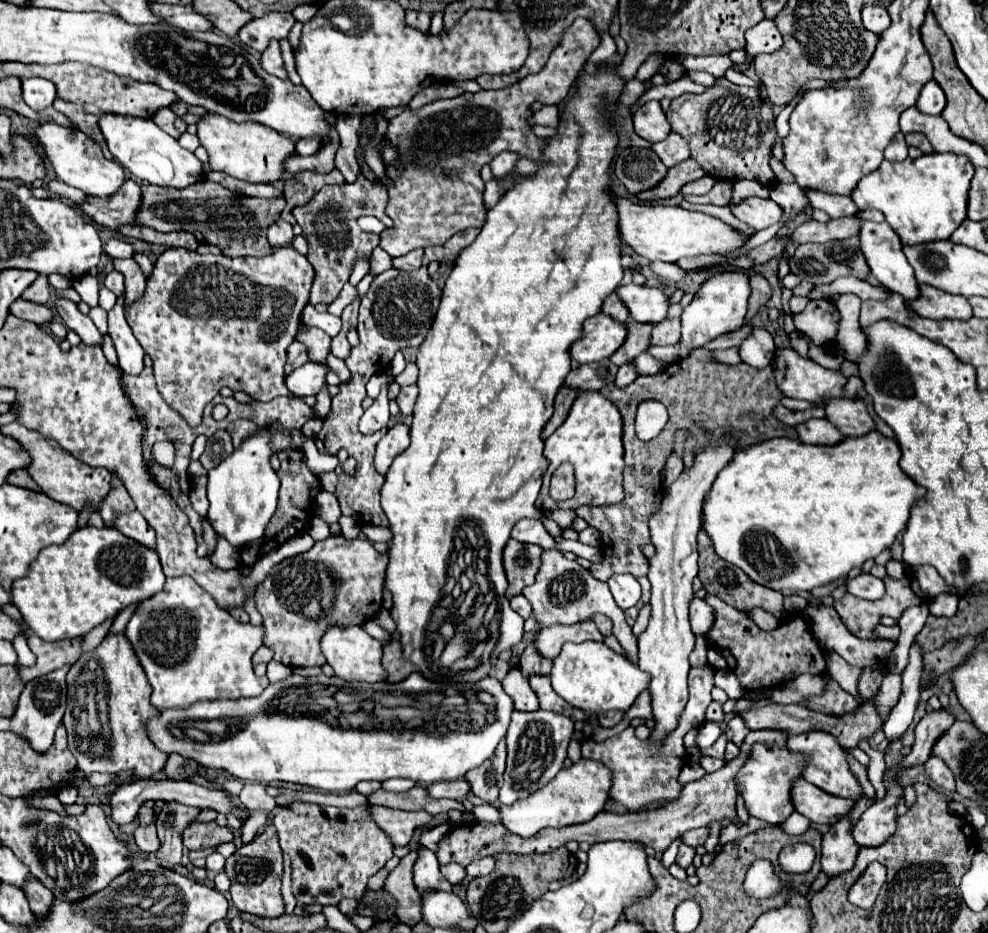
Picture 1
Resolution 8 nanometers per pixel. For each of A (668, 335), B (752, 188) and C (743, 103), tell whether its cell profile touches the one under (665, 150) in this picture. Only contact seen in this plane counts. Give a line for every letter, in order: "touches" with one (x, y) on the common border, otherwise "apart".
A: apart
B: apart
C: touches (683, 139)

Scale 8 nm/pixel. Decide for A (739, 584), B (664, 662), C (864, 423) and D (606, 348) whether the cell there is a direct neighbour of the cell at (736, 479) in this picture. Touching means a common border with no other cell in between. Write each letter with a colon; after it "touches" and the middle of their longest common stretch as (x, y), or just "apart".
A: touches (733, 563)
B: touches (711, 485)
C: touches (860, 435)
D: apart

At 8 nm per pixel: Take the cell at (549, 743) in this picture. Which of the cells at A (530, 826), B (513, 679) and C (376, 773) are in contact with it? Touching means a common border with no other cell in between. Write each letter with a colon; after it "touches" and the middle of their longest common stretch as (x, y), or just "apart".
A: touches (534, 791)
B: touches (526, 710)
C: touches (509, 723)

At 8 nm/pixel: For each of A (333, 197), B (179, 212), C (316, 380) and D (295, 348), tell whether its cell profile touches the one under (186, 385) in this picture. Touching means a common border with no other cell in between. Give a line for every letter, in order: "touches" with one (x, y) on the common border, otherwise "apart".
A: touches (313, 276)
B: touches (246, 256)
C: touches (285, 384)
D: touches (286, 355)

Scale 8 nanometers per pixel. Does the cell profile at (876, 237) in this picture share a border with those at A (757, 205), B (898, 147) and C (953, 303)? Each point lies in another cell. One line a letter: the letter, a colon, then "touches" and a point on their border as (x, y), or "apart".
A: apart
B: apart
C: touches (917, 296)

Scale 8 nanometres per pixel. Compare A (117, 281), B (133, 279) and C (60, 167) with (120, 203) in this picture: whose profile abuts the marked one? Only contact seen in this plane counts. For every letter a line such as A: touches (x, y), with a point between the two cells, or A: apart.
A: apart
B: apart
C: touches (108, 195)

